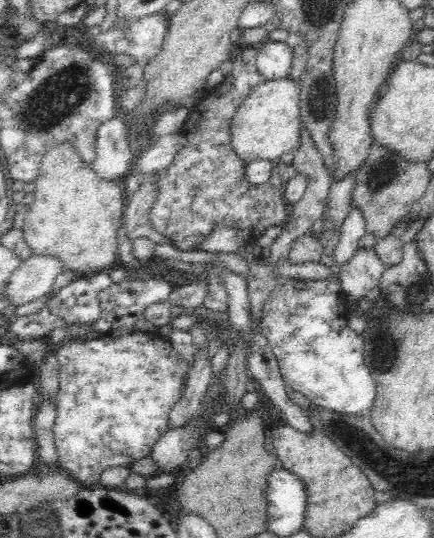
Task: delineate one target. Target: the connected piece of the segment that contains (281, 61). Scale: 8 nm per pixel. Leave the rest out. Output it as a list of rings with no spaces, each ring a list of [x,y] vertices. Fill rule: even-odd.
[[[286,41],[261,42],[256,45],[256,49],[256,67],[267,81],[289,76],[294,54]]]

